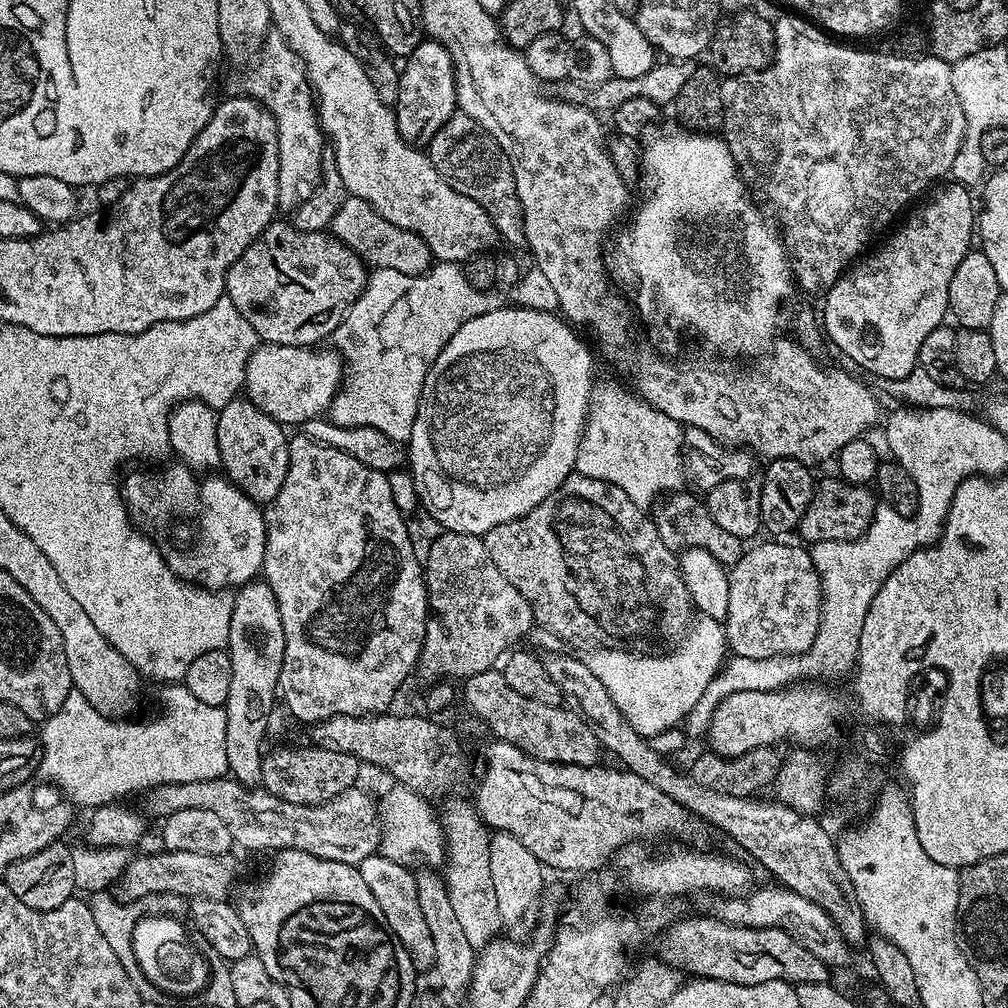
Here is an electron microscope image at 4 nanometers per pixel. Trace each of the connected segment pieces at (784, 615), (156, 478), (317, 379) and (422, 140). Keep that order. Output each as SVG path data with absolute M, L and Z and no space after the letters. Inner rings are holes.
M753 543L752 549L741 551L740 557L736 564L731 565L727 569L729 582L729 602L727 603L726 616L722 621L724 626L724 639L727 647L730 649L733 657L741 656L742 658L750 658L751 660L762 660L771 656L796 656L800 652L805 652L812 645L814 638L818 634L818 626L820 625L820 607L822 606L822 590L820 589L820 579L814 570L812 562L812 553L807 547L799 546L795 548L792 544L756 544Z
M172 462L160 474L138 472L128 477L124 484L124 506L133 525L155 541L170 570L181 580L208 590L236 590L261 575L266 554L264 514L261 505L235 488L231 480L220 474L201 478L187 465Z
M261 343L254 350L254 354L246 366L243 391L246 393L247 399L252 400L254 406L258 406L258 410L270 414L270 418L274 418L282 426L308 424L315 416L323 417L332 405L337 390L340 389L344 379L345 363L335 351L316 351L320 350Z
M424 38L409 56L403 57L394 111L398 130L407 144L426 146L434 134L446 126L449 118L458 111L454 62L446 46L431 38Z

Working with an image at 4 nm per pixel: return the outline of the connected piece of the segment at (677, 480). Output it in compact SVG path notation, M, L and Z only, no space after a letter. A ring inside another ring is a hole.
M597 383L588 401L588 420L578 446L575 471L586 478L598 478L626 490L630 502L645 510L651 509L665 494L671 494L685 483L684 454L685 429L670 414L662 414L654 406L644 403L639 395L608 384Z

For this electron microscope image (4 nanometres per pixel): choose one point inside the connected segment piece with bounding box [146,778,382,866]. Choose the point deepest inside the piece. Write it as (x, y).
(347, 829)

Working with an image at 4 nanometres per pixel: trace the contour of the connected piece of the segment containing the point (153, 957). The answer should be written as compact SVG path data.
M146 914L135 924L134 934L131 944L134 946L134 954L138 959L139 968L151 984L157 988L159 993L170 994L172 996L192 996L203 993L207 989L208 978L212 976L211 967L207 957L205 958L198 952L192 944L183 924L170 914Z

